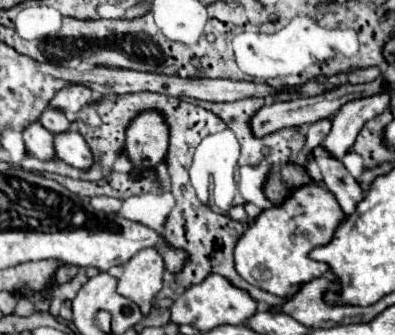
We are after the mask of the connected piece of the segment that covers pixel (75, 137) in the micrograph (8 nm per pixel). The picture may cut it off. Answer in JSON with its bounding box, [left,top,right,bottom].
[55,131,93,169]

